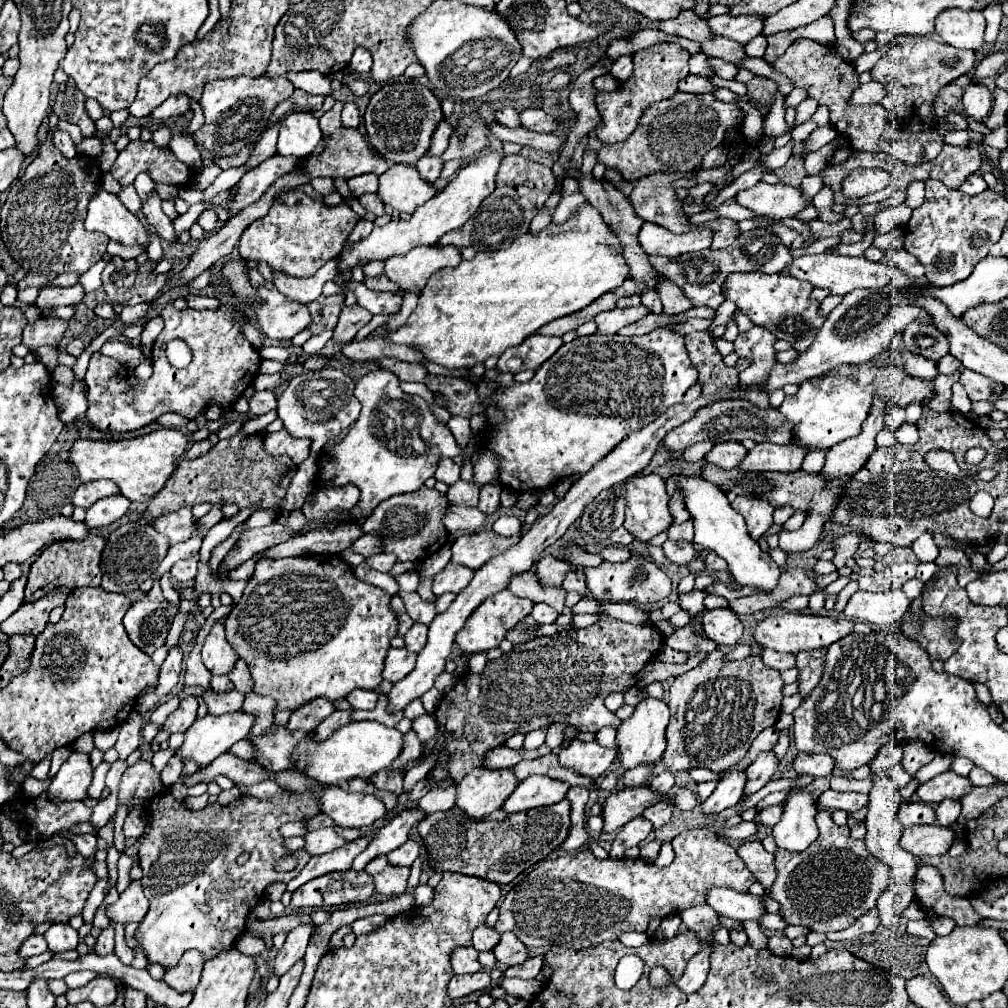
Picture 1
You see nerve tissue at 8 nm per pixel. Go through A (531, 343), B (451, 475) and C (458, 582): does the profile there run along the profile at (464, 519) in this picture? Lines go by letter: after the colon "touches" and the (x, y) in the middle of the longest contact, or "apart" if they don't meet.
A: apart
B: apart
C: apart

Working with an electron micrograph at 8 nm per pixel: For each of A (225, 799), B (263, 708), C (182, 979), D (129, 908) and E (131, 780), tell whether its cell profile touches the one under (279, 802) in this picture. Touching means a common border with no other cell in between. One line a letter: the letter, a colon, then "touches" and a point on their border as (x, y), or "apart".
A: touches (230, 803)
B: apart
C: touches (186, 951)
D: touches (148, 900)
E: touches (157, 792)

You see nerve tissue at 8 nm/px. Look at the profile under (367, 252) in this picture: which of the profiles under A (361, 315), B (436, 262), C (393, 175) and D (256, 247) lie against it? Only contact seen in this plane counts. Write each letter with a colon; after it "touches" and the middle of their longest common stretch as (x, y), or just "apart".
A: apart
B: touches (409, 251)
C: touches (425, 202)
D: touches (340, 249)

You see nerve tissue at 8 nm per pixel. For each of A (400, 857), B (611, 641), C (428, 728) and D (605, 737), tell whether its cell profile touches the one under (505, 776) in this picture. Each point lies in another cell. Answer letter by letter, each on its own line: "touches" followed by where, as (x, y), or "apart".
A: apart
B: touches (468, 773)
C: apart
D: apart

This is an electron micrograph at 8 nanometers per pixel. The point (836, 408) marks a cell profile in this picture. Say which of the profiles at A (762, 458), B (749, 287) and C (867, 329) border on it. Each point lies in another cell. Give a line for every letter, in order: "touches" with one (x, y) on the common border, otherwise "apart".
A: touches (801, 446)
B: apart
C: touches (836, 367)

